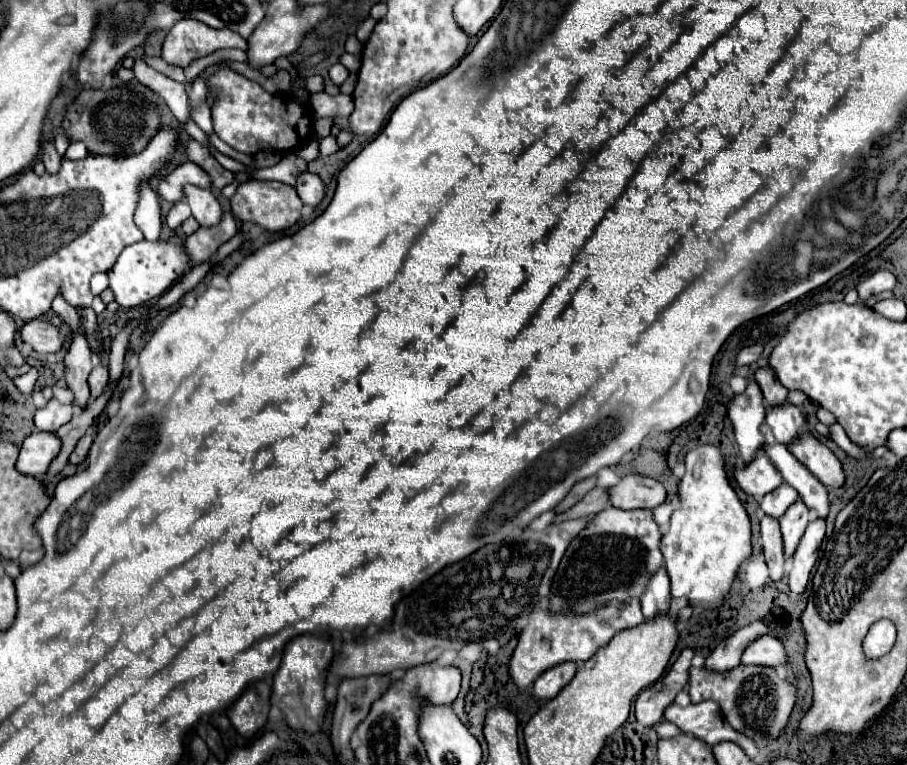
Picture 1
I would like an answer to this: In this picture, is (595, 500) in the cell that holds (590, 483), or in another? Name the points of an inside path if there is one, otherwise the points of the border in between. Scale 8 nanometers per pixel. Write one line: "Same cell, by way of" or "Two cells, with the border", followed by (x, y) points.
Two cells, with the border (555, 515), (561, 515), (562, 513), (569, 512), (571, 508), (574, 508), (574, 505), (577, 505), (591, 490), (594, 490), (597, 487)

